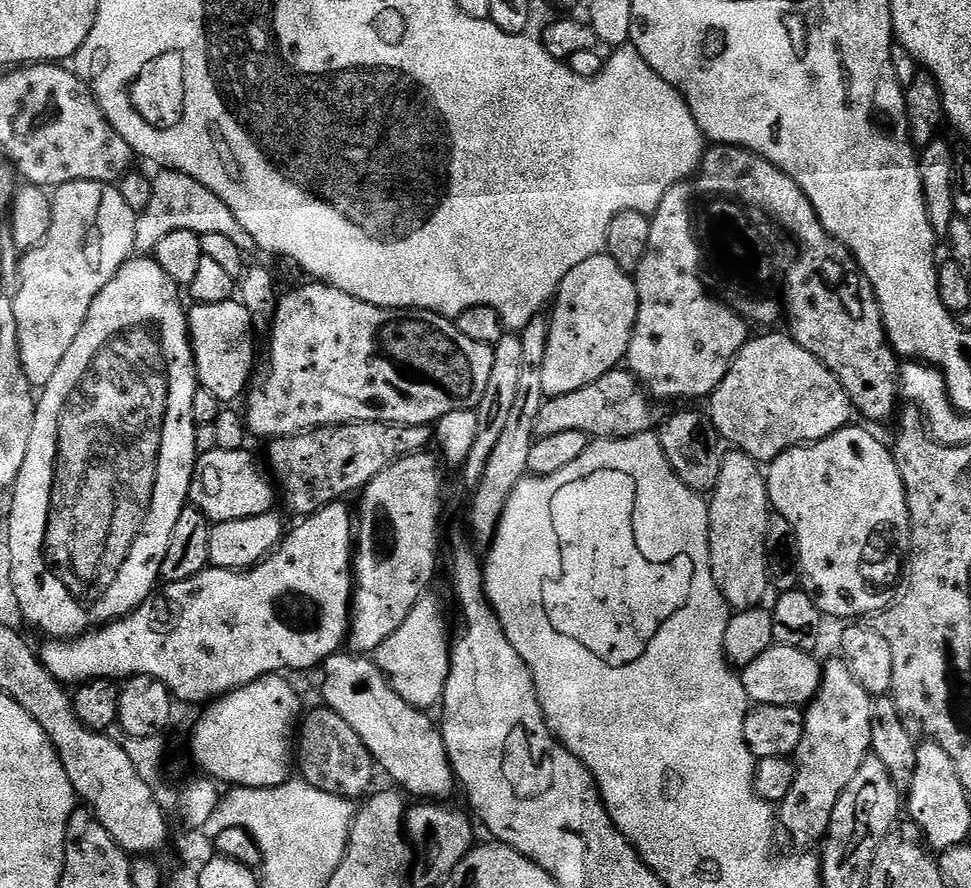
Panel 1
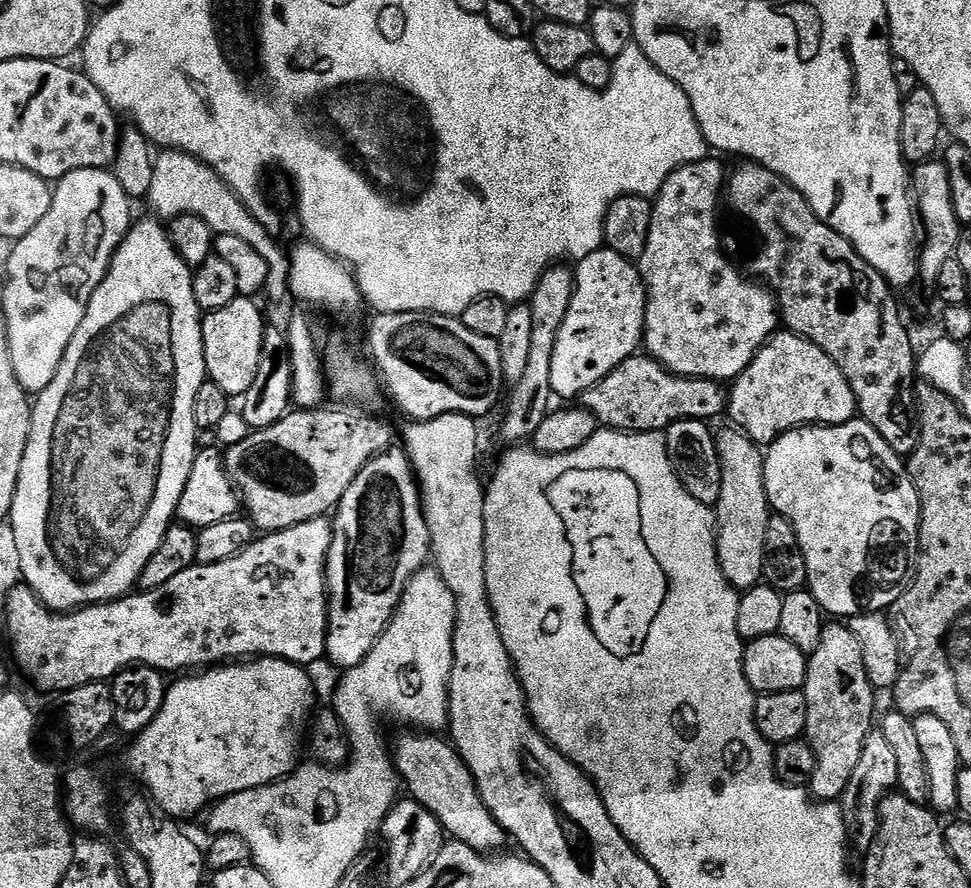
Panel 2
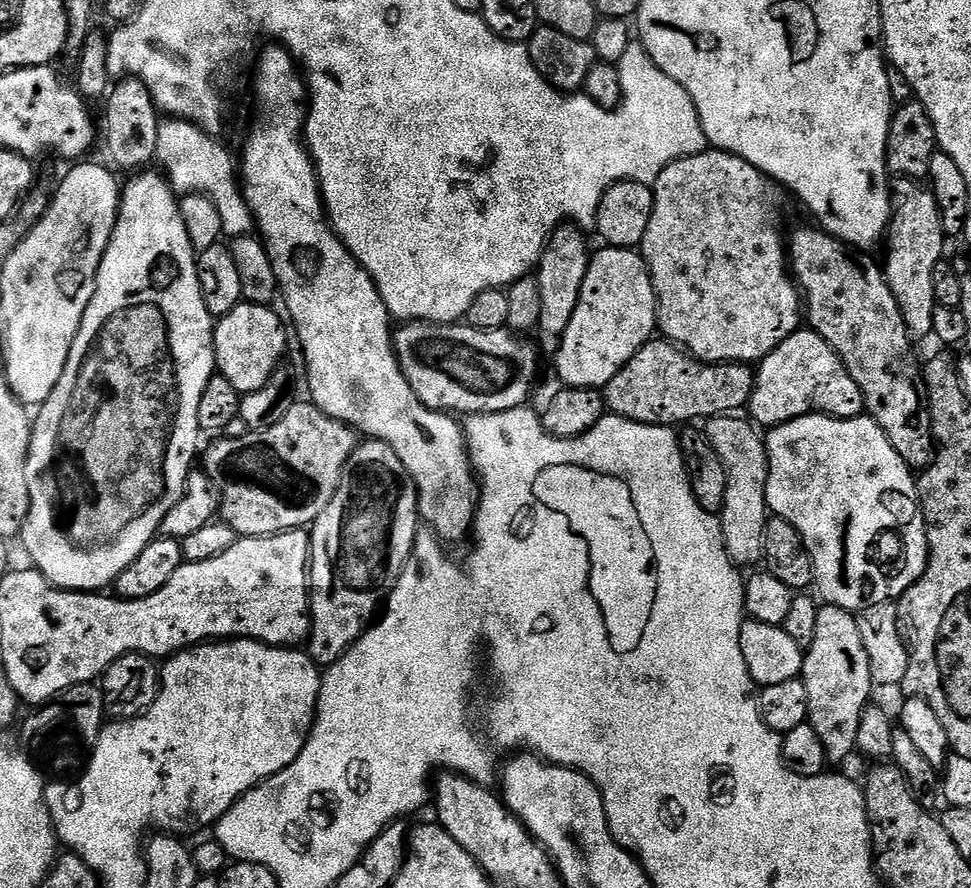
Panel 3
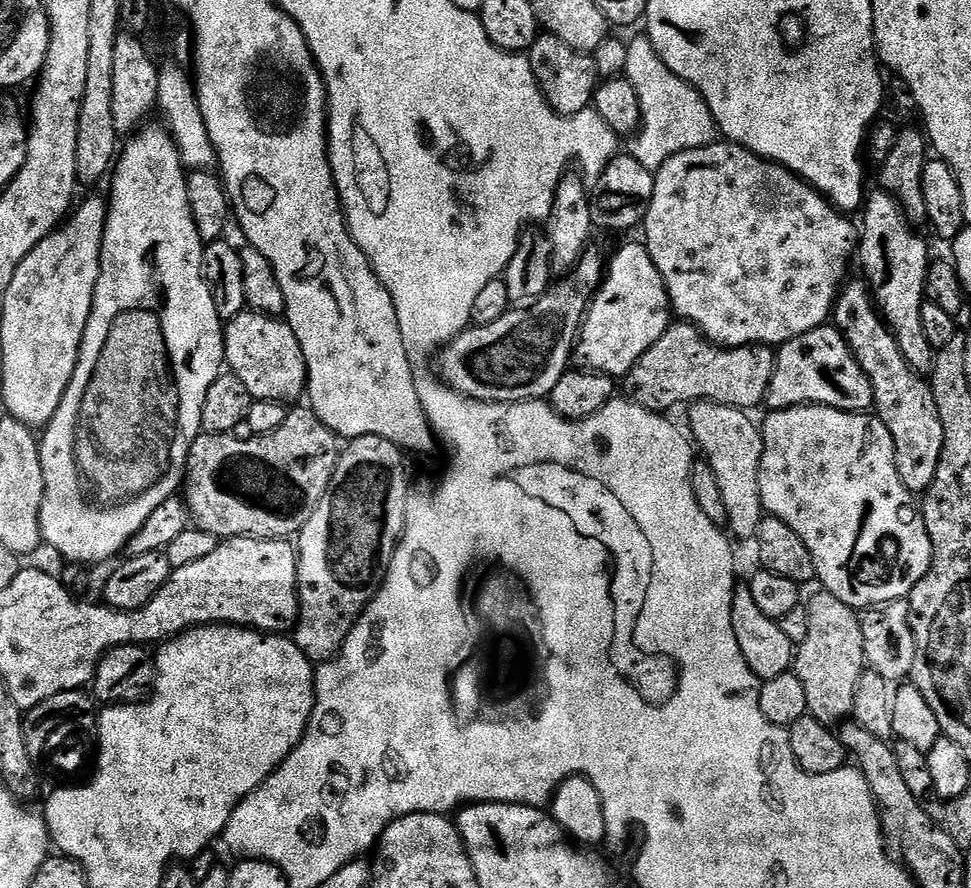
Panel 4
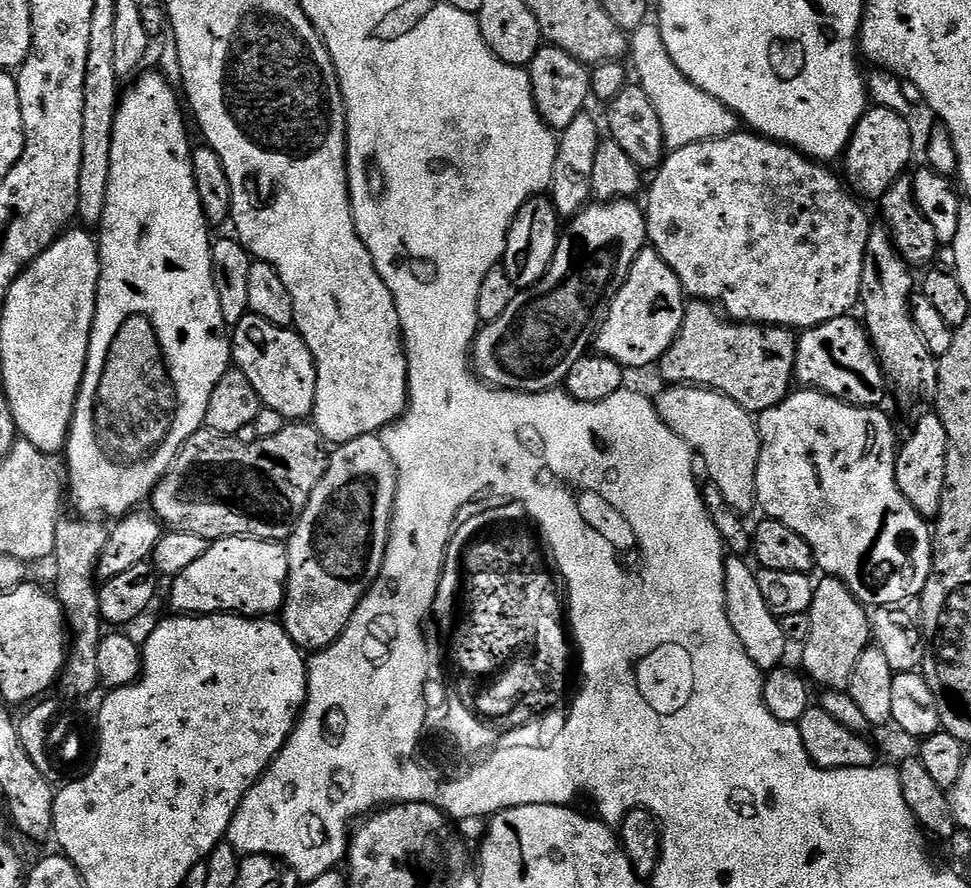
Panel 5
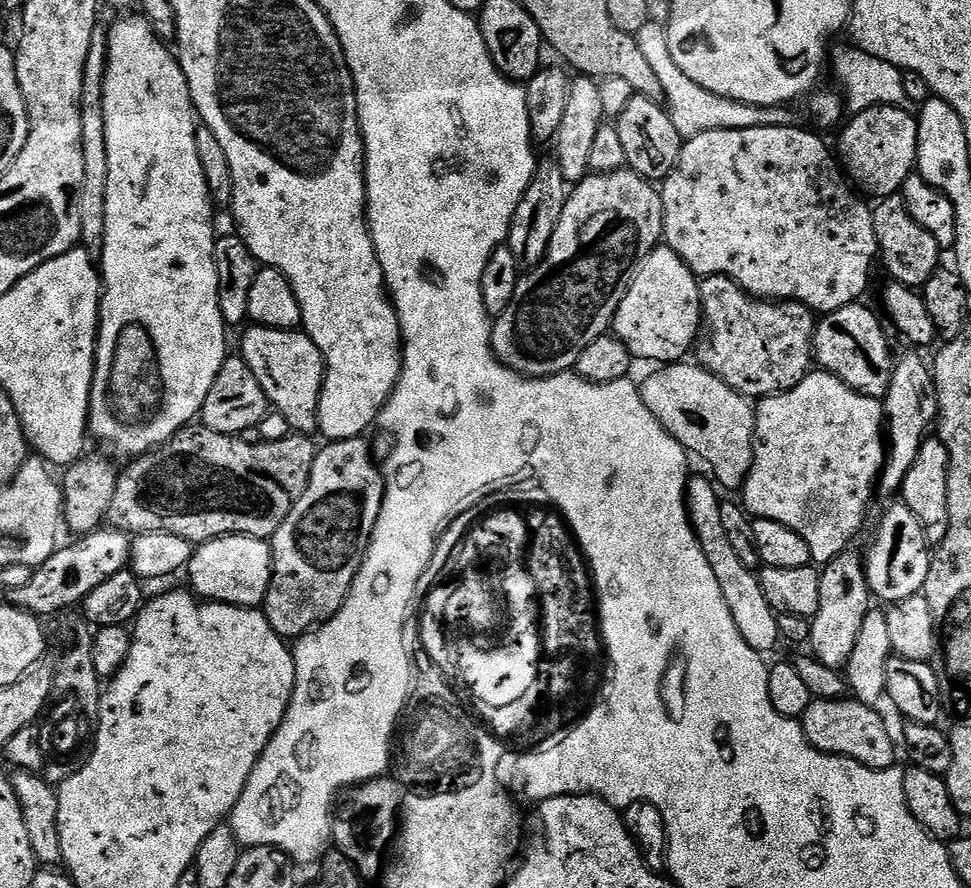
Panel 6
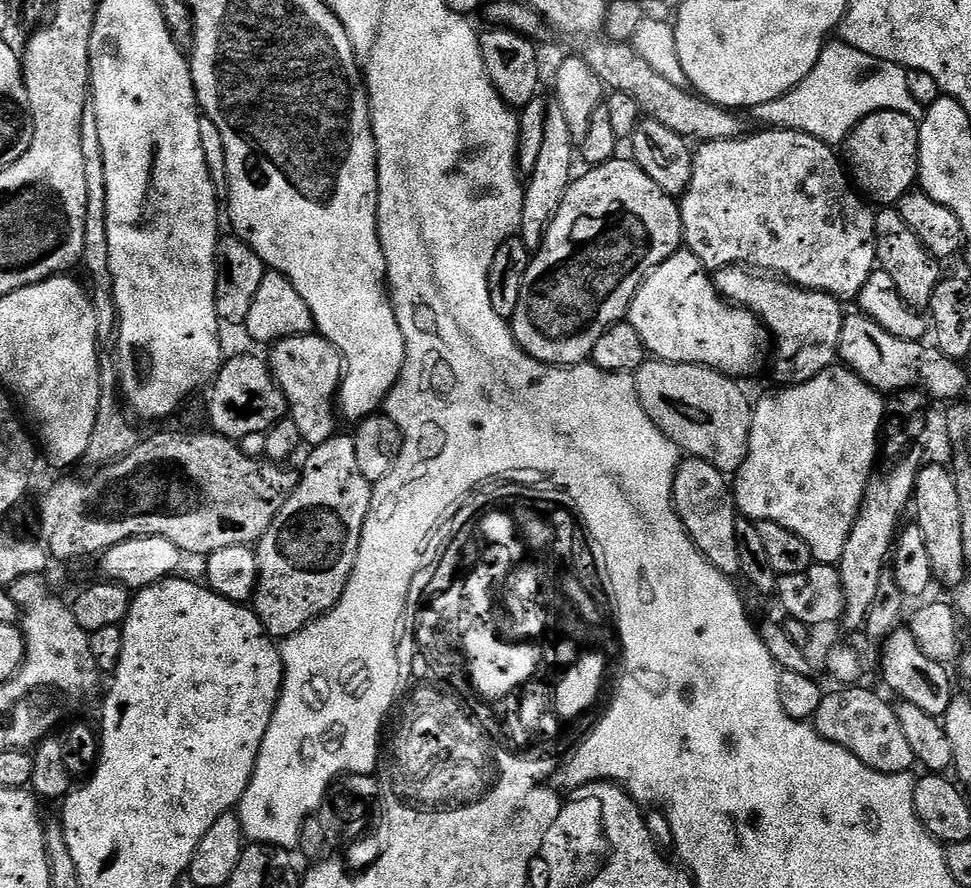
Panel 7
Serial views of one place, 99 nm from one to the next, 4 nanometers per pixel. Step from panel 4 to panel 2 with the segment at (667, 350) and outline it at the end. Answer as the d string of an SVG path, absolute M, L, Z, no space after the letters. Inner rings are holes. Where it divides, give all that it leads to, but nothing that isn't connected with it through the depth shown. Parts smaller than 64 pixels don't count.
M637 354L626 362L619 364L614 371L606 374L602 382L598 382L582 397L583 407L587 408L596 419L597 425L617 432L658 432L663 433L679 420L703 420L712 422L715 416L723 417L726 412L726 392L717 381L691 376L676 376L667 372L664 367L647 354Z

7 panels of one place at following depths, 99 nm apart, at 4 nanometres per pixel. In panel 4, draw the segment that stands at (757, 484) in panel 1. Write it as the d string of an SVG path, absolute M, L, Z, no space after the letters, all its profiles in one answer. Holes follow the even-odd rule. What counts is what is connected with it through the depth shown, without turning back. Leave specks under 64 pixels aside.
M697 402L691 405L689 412L692 412L688 416L688 424L692 427L691 439L699 451L700 448L704 451L703 459L711 465L718 478L718 486L722 489L722 502L726 502L728 515L727 531L733 537L755 537L766 515L760 493L764 438L757 421L755 424L745 409L711 402Z

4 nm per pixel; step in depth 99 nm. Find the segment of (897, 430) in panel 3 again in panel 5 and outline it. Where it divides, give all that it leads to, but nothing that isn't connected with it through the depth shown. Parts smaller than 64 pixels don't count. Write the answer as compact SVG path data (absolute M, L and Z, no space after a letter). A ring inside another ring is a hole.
M928 410L925 416L916 420L912 433L903 437L896 454L896 481L898 490L916 508L916 513L925 518L935 518L938 506L942 504L942 486L946 482L946 426L942 426L942 418L935 411Z

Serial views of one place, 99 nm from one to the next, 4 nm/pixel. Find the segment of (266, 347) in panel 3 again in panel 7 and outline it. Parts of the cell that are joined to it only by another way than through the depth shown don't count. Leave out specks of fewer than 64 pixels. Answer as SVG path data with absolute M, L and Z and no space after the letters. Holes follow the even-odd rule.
M319 334L306 336L291 336L278 340L271 345L266 363L271 371L276 385L288 403L288 416L298 426L300 439L308 446L326 442L337 435L336 420L338 421L338 391L340 377L344 375L344 359L340 352Z

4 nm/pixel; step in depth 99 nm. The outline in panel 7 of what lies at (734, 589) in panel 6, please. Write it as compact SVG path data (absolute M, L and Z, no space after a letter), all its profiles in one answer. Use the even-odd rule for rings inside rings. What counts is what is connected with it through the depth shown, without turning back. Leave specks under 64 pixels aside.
M695 458L681 459L672 487L672 503L688 531L688 536L701 554L722 574L740 576L736 522L738 509L733 489L726 481L725 473L719 472L710 462Z

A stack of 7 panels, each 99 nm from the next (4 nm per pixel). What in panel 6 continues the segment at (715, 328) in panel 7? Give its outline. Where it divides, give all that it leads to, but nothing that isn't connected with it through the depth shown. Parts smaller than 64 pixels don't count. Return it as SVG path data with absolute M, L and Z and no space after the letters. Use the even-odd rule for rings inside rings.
M658 246L640 263L611 331L637 361L657 360L660 366L683 361L695 349L702 332L700 280L672 248Z

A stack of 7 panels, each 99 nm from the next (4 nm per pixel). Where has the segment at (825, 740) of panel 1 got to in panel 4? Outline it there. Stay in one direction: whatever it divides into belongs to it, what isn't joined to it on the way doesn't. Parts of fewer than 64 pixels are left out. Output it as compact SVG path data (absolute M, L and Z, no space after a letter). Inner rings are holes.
M817 590L806 600L810 614L810 631L806 642L794 652L794 671L798 682L806 689L808 715L829 726L839 725L849 719L854 706L854 692L858 680L866 670L862 630L857 609L846 606L834 594Z

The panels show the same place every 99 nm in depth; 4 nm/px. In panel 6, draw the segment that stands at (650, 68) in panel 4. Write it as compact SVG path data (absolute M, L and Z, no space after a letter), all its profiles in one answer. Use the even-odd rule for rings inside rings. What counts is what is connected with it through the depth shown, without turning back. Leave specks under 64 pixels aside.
M650 22L646 26L642 26L642 30L638 30L634 35L642 54L646 54L646 62L650 62L655 77L658 78L658 82L662 82L663 103L681 137L697 136L710 130L786 128L793 123L787 107L760 108L757 104L738 102L728 96L714 94L710 90L698 86L698 82L686 78L686 74L682 74L682 70L678 70L678 62L674 62L674 57L670 54L668 30L663 23Z

